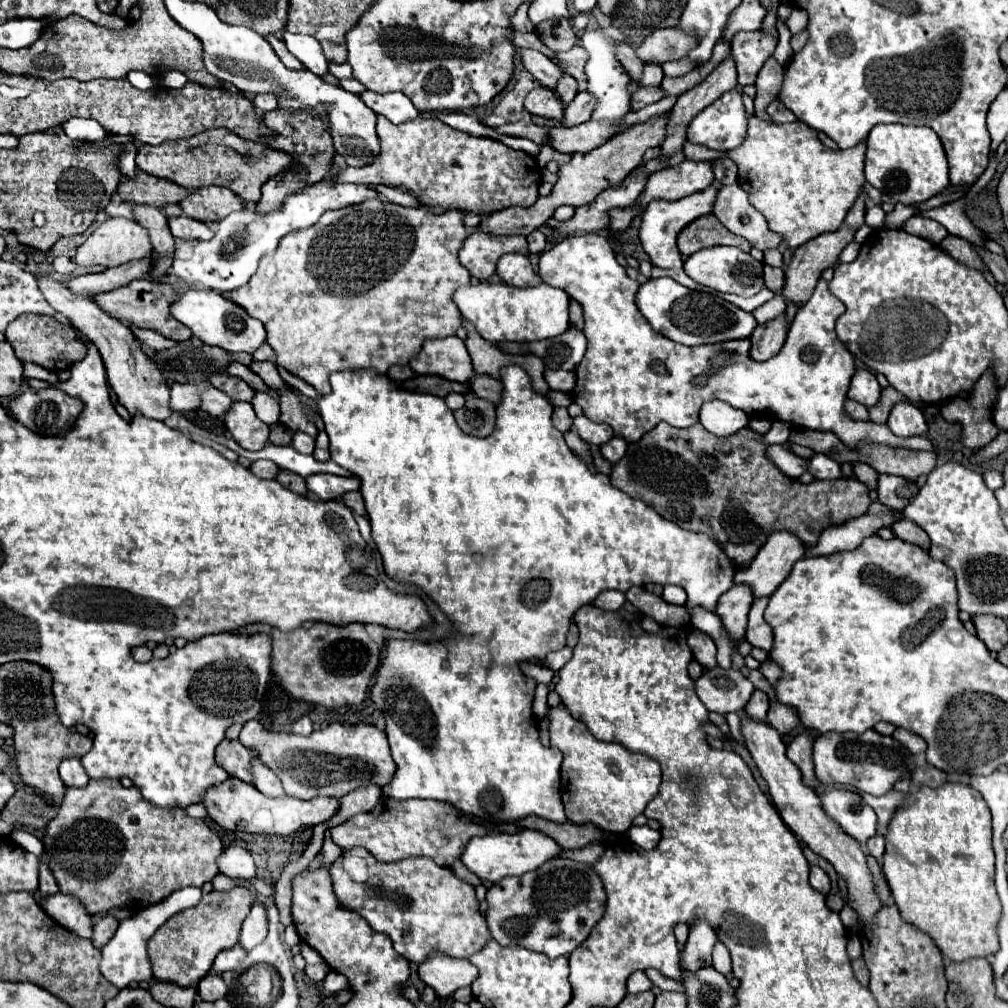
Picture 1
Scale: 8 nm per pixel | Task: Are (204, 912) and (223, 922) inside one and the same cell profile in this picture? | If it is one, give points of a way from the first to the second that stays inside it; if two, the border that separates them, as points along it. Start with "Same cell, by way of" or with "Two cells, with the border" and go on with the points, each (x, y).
Same cell, by way of (214, 916)

